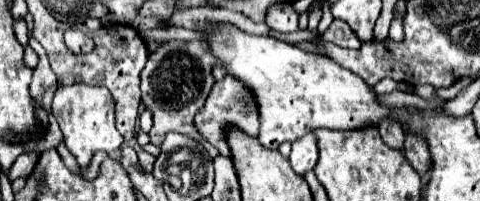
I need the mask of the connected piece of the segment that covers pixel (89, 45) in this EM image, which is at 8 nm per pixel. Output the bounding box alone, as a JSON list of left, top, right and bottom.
[65,29,93,53]

